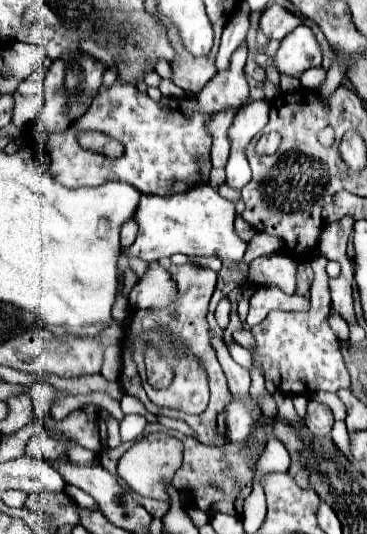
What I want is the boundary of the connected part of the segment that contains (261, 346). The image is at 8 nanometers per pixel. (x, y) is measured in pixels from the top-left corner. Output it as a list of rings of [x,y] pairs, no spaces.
[[[319,255],[311,261],[313,267],[319,267],[311,287],[311,309],[307,313],[285,313],[271,311],[263,323],[251,327],[255,337],[255,359],[263,367],[265,379],[271,379],[275,387],[287,395],[313,395],[315,391],[337,391],[349,387],[349,373],[341,357],[339,339],[331,331],[327,317],[331,307],[329,295],[329,275],[325,271],[327,257]]]

